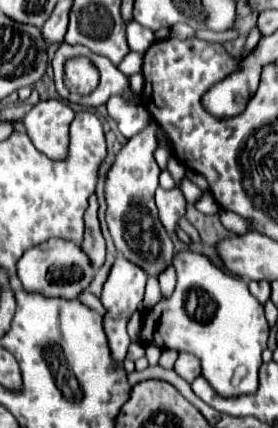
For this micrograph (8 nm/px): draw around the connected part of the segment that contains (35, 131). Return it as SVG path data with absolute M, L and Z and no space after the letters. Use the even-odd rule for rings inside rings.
M62 100L38 102L26 116L24 124L34 146L52 160L68 156L72 108Z

